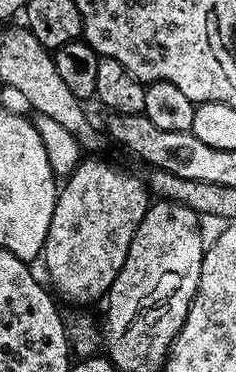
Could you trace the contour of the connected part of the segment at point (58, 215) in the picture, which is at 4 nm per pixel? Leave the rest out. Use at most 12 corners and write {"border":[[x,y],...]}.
{"border":[[81,159],[42,265],[72,304],[107,297],[150,203],[141,177]]}

